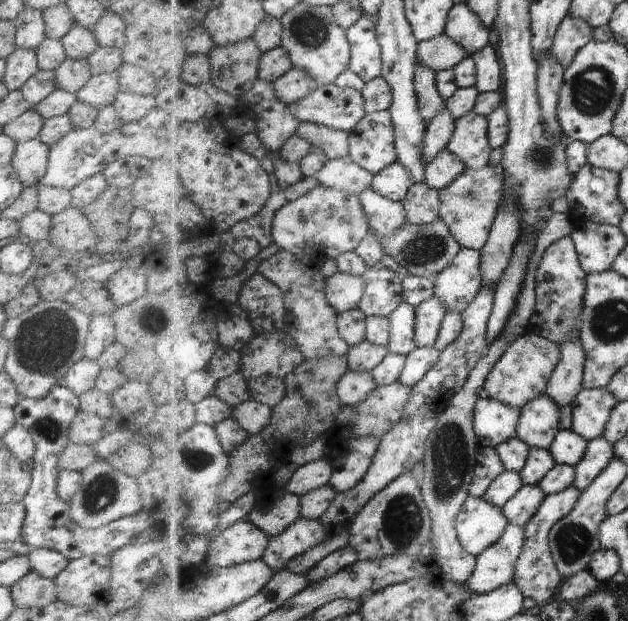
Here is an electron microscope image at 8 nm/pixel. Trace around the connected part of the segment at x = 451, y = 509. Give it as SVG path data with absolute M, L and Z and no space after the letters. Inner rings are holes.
M568 212L558 213L551 218L551 221L545 226L545 229L538 235L536 240L535 253L531 257L530 273L527 275L526 286L523 287L523 293L519 295L518 307L514 315L511 315L509 324L505 333L495 342L492 342L490 351L479 361L479 365L471 373L469 381L459 393L456 393L452 400L449 401L448 408L432 422L432 432L427 440L426 453L424 457L425 473L422 477L422 490L424 498L431 510L434 519L434 538L432 539L436 549L436 568L440 572L446 573L449 578L456 580L466 580L475 573L478 564L478 557L469 553L461 543L457 531L458 515L461 513L463 506L472 496L470 487L476 474L478 466L478 453L480 452L481 443L475 431L475 407L482 396L486 395L485 385L495 369L495 365L507 353L509 346L520 337L523 337L531 330L531 319L535 315L538 304L537 297L537 274L541 267L541 262L547 253L547 250L572 235L576 229L575 223L572 222Z

